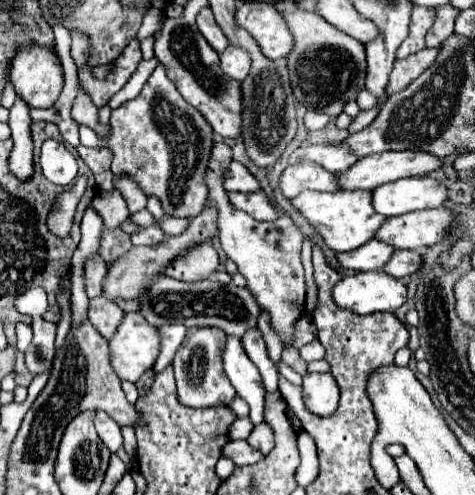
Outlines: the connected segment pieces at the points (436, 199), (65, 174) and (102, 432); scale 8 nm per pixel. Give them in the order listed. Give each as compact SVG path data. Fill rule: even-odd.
M430 176L400 178L372 192L376 212L384 216L400 216L414 210L440 208L448 200L448 188Z
M46 140L42 144L42 154L40 154L40 166L44 170L44 176L58 184L58 186L68 186L74 182L78 166L74 156L64 148L62 142L58 140ZM48 148L48 152L44 152Z
M96 412L96 430L98 430L98 436L100 440L104 442L104 446L110 450L110 452L116 452L118 448L122 448L122 432L120 432L120 424L116 424L112 418L108 418L108 414L104 412Z

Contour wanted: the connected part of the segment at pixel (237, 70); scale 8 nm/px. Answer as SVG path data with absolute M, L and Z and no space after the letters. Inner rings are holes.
M230 44L220 54L220 66L222 66L224 74L228 74L234 80L244 80L250 72L250 64L252 64L252 58L248 58L248 52L240 46Z

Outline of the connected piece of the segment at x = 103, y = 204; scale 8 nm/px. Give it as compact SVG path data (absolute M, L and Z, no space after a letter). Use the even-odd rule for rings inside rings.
M100 190L96 192L94 200L92 200L92 208L104 218L104 226L108 230L118 228L126 218L128 218L128 208L126 208L126 200L120 194L120 190Z

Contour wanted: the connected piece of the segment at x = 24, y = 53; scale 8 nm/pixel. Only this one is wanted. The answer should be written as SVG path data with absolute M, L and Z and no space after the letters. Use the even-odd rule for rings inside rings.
M24 46L20 54L16 54L12 62L12 84L16 94L22 96L30 108L50 108L62 92L64 86L64 70L56 48L50 46Z

